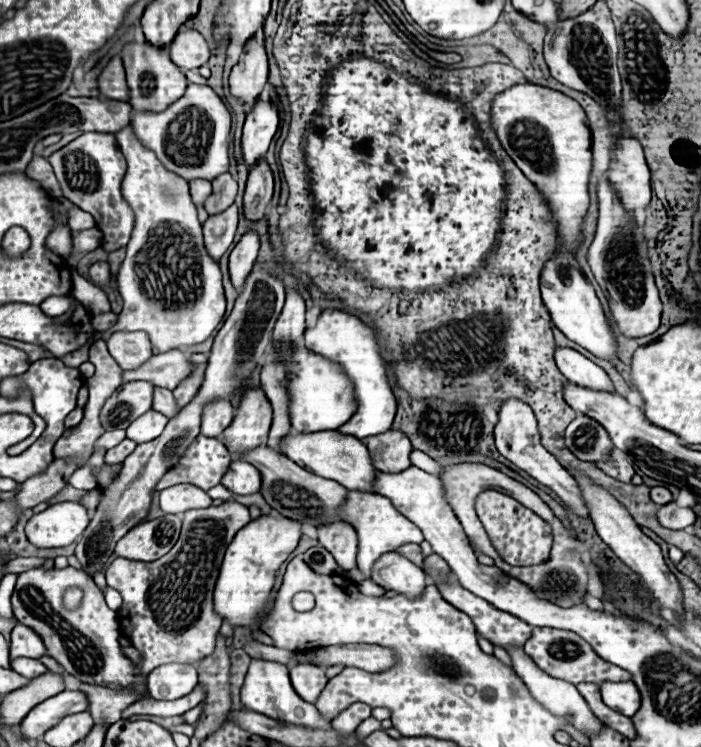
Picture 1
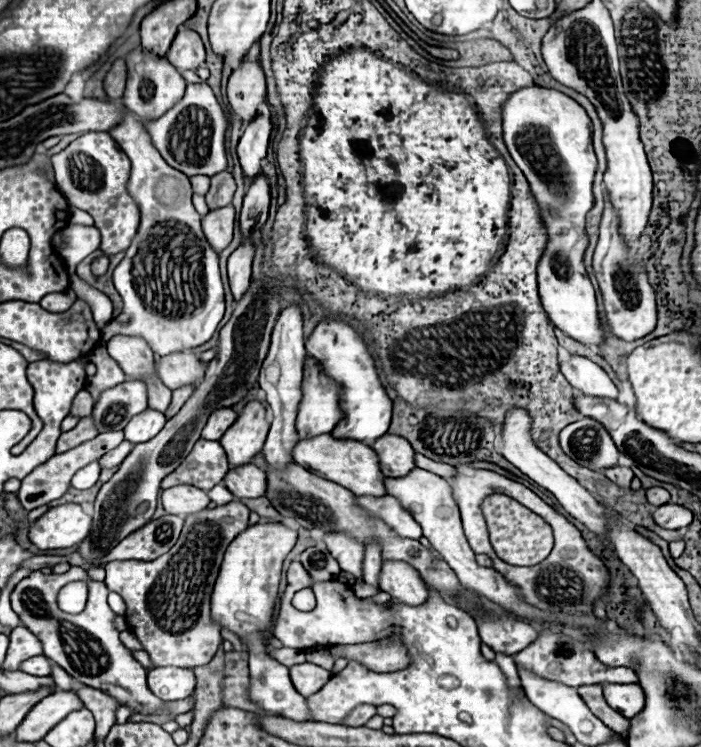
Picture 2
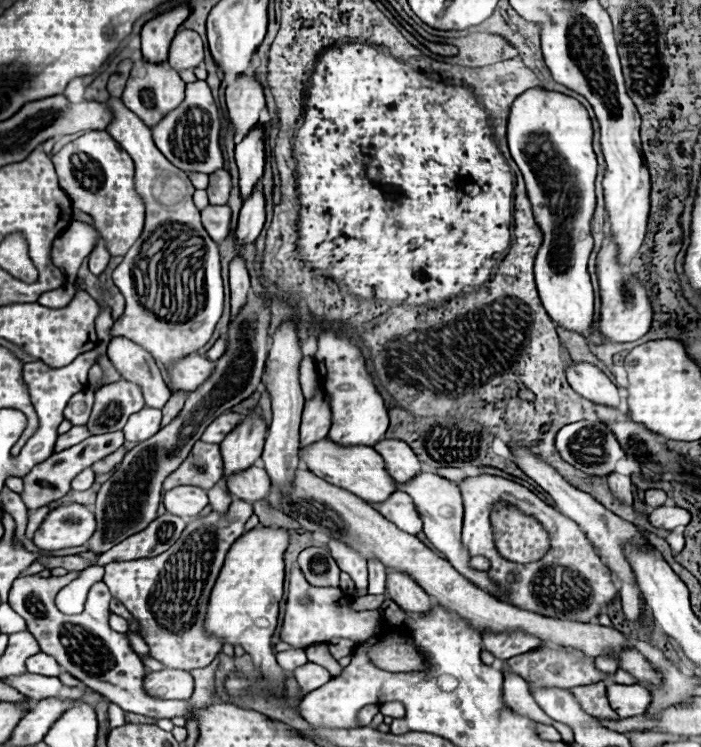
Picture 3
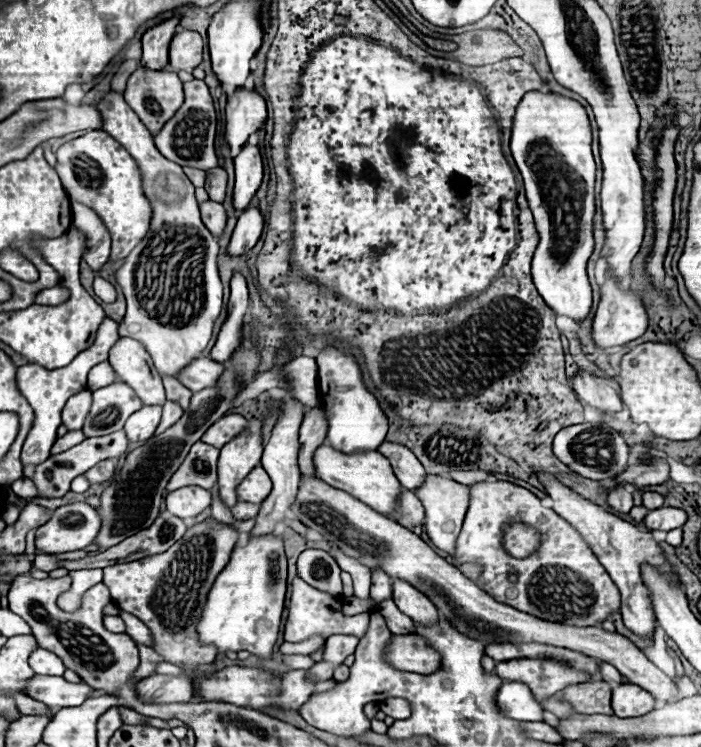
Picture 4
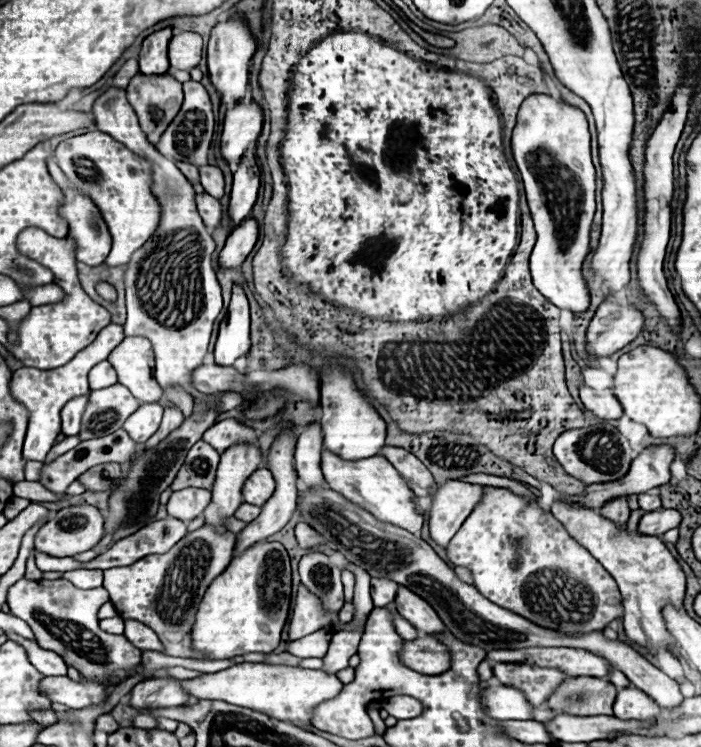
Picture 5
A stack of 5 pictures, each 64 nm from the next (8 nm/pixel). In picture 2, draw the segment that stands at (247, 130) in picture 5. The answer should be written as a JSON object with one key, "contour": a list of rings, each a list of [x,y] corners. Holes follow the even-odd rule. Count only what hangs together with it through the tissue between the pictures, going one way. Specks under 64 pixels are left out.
{"contour":[[[260,42],[252,46],[248,56],[242,60],[240,68],[236,68],[228,80],[228,100],[234,114],[246,126],[250,118],[254,118],[258,104],[264,102],[266,94],[266,76],[260,64]]]}

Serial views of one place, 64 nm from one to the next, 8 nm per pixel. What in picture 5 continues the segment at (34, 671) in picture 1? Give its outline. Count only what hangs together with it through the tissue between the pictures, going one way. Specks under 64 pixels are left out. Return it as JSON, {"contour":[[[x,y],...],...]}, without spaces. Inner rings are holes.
{"contour":[[[16,638],[16,640],[22,642],[22,646],[26,646],[30,664],[42,676],[66,676],[66,664],[56,652],[46,652],[44,648],[38,648],[38,644],[32,640],[24,640],[24,638]]]}

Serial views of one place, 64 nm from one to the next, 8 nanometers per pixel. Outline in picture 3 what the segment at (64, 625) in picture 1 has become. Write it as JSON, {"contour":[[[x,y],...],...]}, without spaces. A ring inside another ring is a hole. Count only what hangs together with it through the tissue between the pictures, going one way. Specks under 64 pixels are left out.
{"contour":[[[70,570],[66,576],[48,576],[48,578],[34,574],[34,576],[22,576],[22,578],[14,580],[14,584],[12,584],[8,602],[14,608],[14,612],[18,612],[26,620],[26,626],[36,636],[42,652],[54,656],[56,662],[66,672],[70,672],[74,678],[84,682],[90,690],[100,692],[110,702],[124,708],[126,712],[152,716],[152,718],[166,718],[166,716],[192,718],[188,702],[160,700],[160,698],[146,694],[144,664],[140,662],[138,654],[130,648],[126,636],[114,632],[108,626],[108,618],[110,618],[108,604],[110,604],[112,596],[110,596],[110,590],[106,588],[106,584],[96,582],[90,588],[86,608],[82,614],[68,616],[56,608],[56,604],[54,604],[56,594],[60,592],[60,588],[64,588],[74,578],[78,578],[78,574],[80,574],[78,570]]]}

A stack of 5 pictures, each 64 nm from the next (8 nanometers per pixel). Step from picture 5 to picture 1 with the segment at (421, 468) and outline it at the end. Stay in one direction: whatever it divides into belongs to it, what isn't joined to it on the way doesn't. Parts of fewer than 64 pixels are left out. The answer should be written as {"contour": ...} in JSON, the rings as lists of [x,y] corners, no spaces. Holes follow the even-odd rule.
{"contour":[[[388,430],[378,436],[368,436],[366,440],[372,464],[380,472],[402,472],[410,466],[410,440],[400,430]]]}

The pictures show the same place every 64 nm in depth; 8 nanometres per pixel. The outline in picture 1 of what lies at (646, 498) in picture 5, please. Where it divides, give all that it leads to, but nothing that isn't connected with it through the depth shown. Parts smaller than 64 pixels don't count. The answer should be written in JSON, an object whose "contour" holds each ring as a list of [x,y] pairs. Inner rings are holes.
{"contour":[[[656,486],[656,488],[652,488],[650,498],[652,498],[656,504],[660,504],[660,506],[672,502],[672,494],[670,494],[670,490],[664,488],[664,486]]]}

